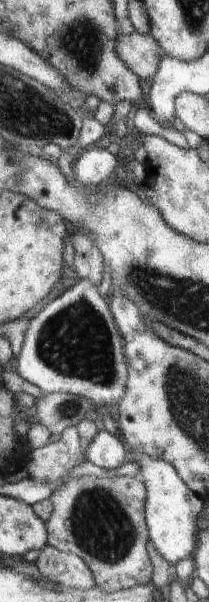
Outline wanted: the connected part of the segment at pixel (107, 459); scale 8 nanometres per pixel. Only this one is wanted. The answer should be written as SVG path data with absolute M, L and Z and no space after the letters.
M99 431L93 438L86 451L86 460L103 470L115 470L123 465L125 458L129 458L130 451L125 444L107 431Z

